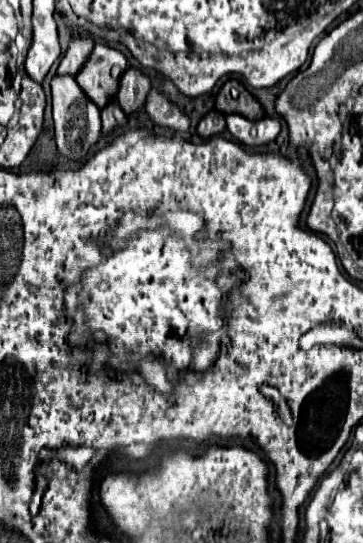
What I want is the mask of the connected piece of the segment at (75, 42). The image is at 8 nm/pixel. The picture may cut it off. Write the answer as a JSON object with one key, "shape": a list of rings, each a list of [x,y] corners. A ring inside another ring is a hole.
{"shape":[[[74,35],[70,39],[70,45],[68,45],[60,65],[58,65],[58,73],[60,75],[64,75],[64,73],[76,75],[78,69],[82,67],[82,63],[86,61],[86,57],[90,55],[92,47],[94,47],[92,37],[88,37],[88,35]]]}

